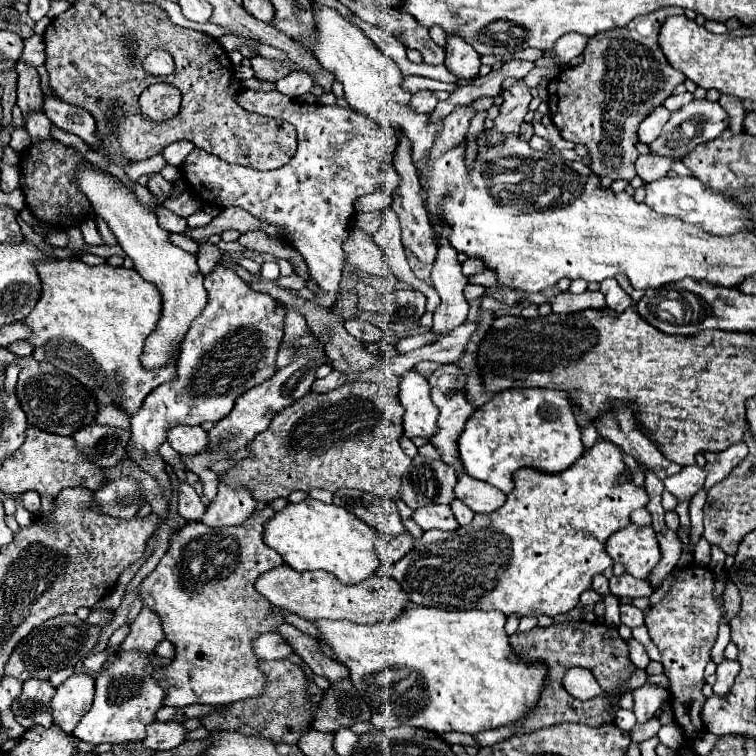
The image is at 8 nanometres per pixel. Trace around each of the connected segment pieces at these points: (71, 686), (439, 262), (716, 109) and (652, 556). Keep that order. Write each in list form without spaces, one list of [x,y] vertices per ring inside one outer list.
[[[75,674],[57,686],[55,696],[51,698],[53,724],[63,732],[73,732],[79,720],[87,714],[93,704],[95,680],[87,674]]]
[[[445,228],[441,234],[441,246],[431,272],[433,288],[441,298],[441,304],[433,312],[431,332],[439,338],[447,336],[451,330],[461,326],[469,312],[469,304],[463,296],[463,288],[467,286],[467,276],[463,276],[461,264],[457,262],[457,250],[449,246],[447,236],[449,228]]]
[[[693,100],[687,106],[683,106],[679,112],[671,114],[669,122],[663,128],[663,134],[653,144],[649,144],[649,148],[651,148],[653,154],[659,154],[659,156],[683,158],[695,146],[721,136],[725,132],[725,128],[729,128],[729,114],[719,106],[719,102]]]
[[[631,524],[625,530],[617,530],[617,534],[611,534],[605,550],[613,562],[625,566],[627,574],[641,580],[649,576],[661,558],[659,544],[651,526]]]

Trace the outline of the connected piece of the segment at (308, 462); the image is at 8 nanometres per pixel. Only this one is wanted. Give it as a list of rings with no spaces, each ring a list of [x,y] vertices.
[[[351,382],[327,394],[309,392],[287,410],[281,410],[273,418],[271,426],[257,434],[249,444],[253,456],[239,460],[231,470],[219,474],[219,480],[231,482],[231,486],[247,486],[255,500],[265,504],[275,498],[287,498],[291,492],[309,492],[313,488],[329,492],[339,488],[357,488],[381,498],[399,498],[401,476],[411,466],[411,458],[407,458],[399,446],[399,438],[403,436],[403,412],[405,410],[397,398],[379,398],[379,384]]]

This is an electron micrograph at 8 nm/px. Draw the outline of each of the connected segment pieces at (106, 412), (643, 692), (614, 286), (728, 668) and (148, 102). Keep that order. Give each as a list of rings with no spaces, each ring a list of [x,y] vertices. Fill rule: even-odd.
[[[105,406],[105,408],[101,408],[95,422],[97,424],[105,424],[105,426],[117,426],[121,430],[131,432],[131,416],[125,414],[125,410],[121,410],[119,406]]]
[[[645,682],[641,688],[637,688],[633,692],[633,698],[635,698],[633,712],[637,716],[637,722],[643,724],[643,722],[651,720],[653,714],[661,708],[663,701],[669,698],[669,690]]]
[[[609,278],[609,280],[603,280],[601,282],[601,288],[599,288],[603,294],[605,294],[605,302],[609,308],[613,308],[615,312],[623,312],[627,308],[633,306],[633,300],[631,296],[617,284],[615,278]]]
[[[723,660],[717,666],[717,682],[713,684],[713,692],[717,696],[727,696],[731,686],[733,686],[733,678],[739,672],[739,662],[737,660]]]
[[[151,84],[139,98],[141,112],[147,118],[163,122],[179,112],[181,92],[171,84]]]

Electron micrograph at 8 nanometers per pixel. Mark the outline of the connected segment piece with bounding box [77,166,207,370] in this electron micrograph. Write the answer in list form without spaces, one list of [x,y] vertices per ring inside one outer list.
[[[81,166],[81,174],[77,174],[77,184],[93,204],[93,212],[109,222],[109,228],[115,234],[119,246],[133,260],[133,268],[137,270],[137,274],[143,280],[153,282],[161,292],[161,318],[155,330],[145,340],[141,364],[145,370],[163,368],[175,358],[177,348],[181,346],[191,322],[201,314],[207,302],[203,274],[197,268],[197,258],[181,248],[175,248],[169,242],[169,232],[165,232],[157,224],[157,216],[149,212],[145,206],[141,206],[137,196],[129,192],[117,178],[101,174],[95,168],[91,170],[91,166]]]

